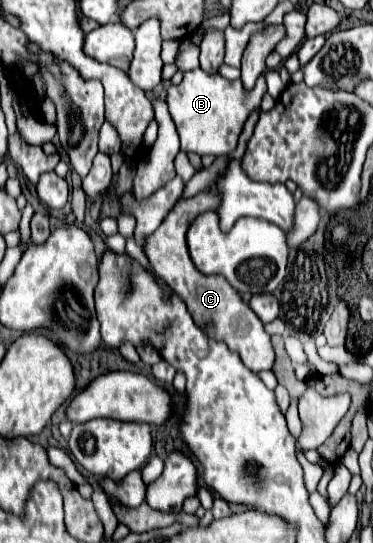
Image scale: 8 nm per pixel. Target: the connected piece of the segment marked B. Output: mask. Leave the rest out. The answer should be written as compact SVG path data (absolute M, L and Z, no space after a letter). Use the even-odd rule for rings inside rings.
M200 67L184 72L182 82L172 85L165 99L182 142L182 152L196 152L200 156L226 156L234 152L244 122L260 106L264 94L264 76L256 80L256 86L252 90L246 90L242 86L242 80L226 80L220 74L208 74Z

